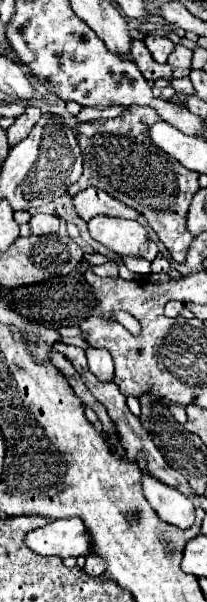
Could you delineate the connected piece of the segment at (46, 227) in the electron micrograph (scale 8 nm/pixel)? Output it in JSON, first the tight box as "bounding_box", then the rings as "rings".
{"bounding_box":[30,214,60,234],"rings":[[[34,214],[30,218],[32,234],[56,234],[60,228],[60,218],[54,214]]]}

